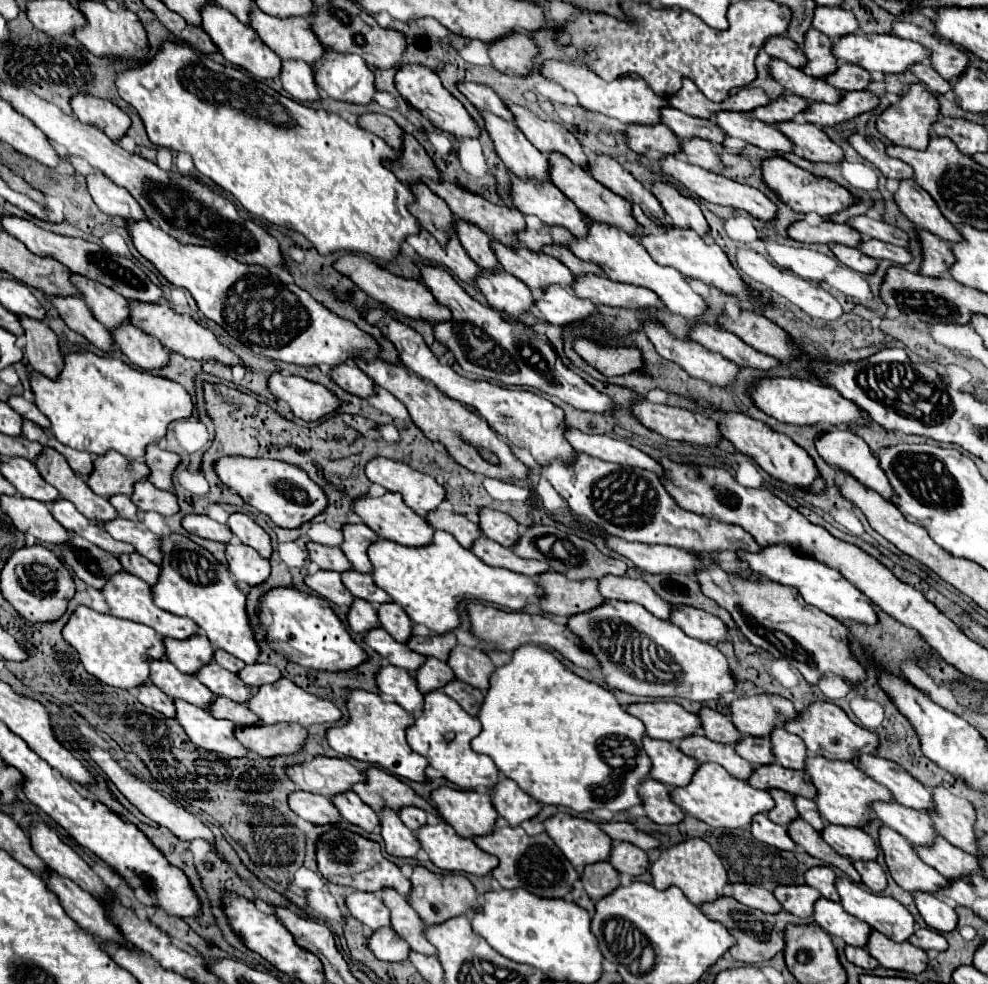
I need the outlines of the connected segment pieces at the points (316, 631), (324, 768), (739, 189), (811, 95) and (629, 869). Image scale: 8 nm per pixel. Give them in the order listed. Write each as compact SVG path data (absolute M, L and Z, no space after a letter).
M293 586L287 588L269 588L257 606L259 626L267 634L267 644L271 650L287 658L289 662L315 668L315 670L351 670L359 666L367 654L361 646L353 642L343 622L329 608L329 602L301 592Z
M315 756L313 760L287 766L285 772L289 774L289 778L293 778L299 790L323 794L329 798L333 794L349 790L351 784L365 780L365 776L345 758L329 756Z
M665 156L665 158L661 158L659 160L659 166L661 166L661 172L665 174L665 176L671 176L671 178L675 178L679 184L683 184L691 194L695 194L695 196L699 196L701 200L705 200L705 202L713 202L713 204L721 204L721 206L731 206L731 208L737 208L737 210L745 210L745 212L749 212L751 216L755 216L755 218L759 218L759 220L773 220L775 218L775 204L763 194L763 192L759 192L757 188L753 188L753 186L747 186L747 184L739 184L739 182L735 182L735 180L731 180L731 178L727 178L727 176L721 176L721 174L715 174L715 172L711 172L711 170L705 170L705 168L701 168L701 166L693 166L693 164L689 164L689 162L685 162L683 158L679 158L679 156Z
M771 58L769 62L769 74L789 92L805 98L807 102L839 102L841 90L829 86L823 78L813 78L803 74L799 68L793 68L785 64L783 60Z
M613 842L609 862L619 872L625 872L631 876L639 876L649 868L647 854L629 842Z

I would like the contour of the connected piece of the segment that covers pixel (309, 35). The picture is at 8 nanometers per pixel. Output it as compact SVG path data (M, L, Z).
M261 10L251 12L251 28L281 60L303 60L315 66L323 56L325 48L313 34L309 20L305 18L271 18Z

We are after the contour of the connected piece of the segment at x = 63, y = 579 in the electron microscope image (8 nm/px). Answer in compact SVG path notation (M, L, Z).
M33 544L15 550L1 570L1 594L29 622L57 620L75 594L75 584L65 564L45 546Z

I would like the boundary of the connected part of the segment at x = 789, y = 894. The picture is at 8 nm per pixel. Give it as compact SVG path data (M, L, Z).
M781 884L773 890L773 896L781 902L783 910L799 918L809 918L813 914L813 902L821 894L807 884L801 884L801 886L783 886Z

